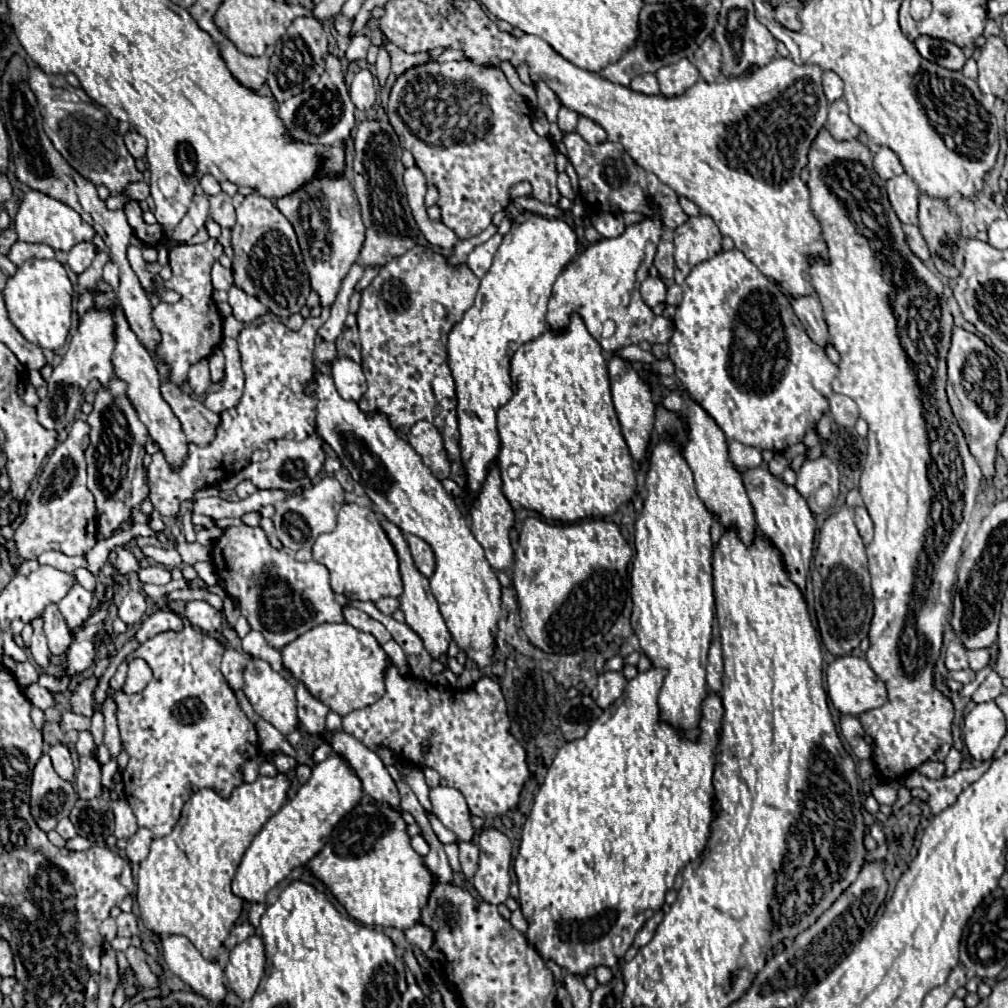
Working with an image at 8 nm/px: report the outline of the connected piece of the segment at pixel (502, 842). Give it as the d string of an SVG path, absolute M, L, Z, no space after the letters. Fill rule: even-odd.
M483 829L477 835L477 843L481 857L475 873L475 889L487 903L505 903L511 883L511 841L497 829Z

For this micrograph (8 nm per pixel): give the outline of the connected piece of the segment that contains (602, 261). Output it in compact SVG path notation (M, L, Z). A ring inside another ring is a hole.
M647 217L637 225L629 225L627 231L615 239L601 239L589 245L577 259L577 267L573 269L573 261L563 269L553 285L553 295L547 305L547 323L551 331L563 331L569 325L573 313L577 313L587 331L599 341L599 345L611 353L621 347L649 341L655 343L669 343L673 335L673 323L664 316L653 315L653 311L641 299L639 287L643 279L649 275L649 267L655 257L655 247L661 239L663 223L655 217ZM611 319L617 325L617 331L609 337L601 337L603 323Z

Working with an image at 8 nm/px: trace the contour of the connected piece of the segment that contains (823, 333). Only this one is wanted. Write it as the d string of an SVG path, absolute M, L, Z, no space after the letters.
M803 295L803 297L791 297L789 303L807 329L807 335L821 347L829 345L829 335L827 335L827 323L823 323L823 311L819 305L819 299L815 295Z

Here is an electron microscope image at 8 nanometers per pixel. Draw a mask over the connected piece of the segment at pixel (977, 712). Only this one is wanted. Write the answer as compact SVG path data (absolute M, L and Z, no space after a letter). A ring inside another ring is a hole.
M995 701L977 705L963 725L963 741L969 749L969 755L975 761L987 761L993 757L999 741L1007 733L1005 715L995 705Z

